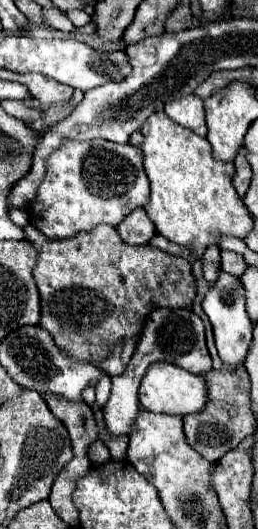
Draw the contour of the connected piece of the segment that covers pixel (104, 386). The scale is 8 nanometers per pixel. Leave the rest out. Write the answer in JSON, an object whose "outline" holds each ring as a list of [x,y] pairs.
{"outline":[[[104,375],[102,379],[98,379],[96,383],[96,407],[102,409],[104,403],[108,401],[108,395],[110,395],[110,377]]]}

